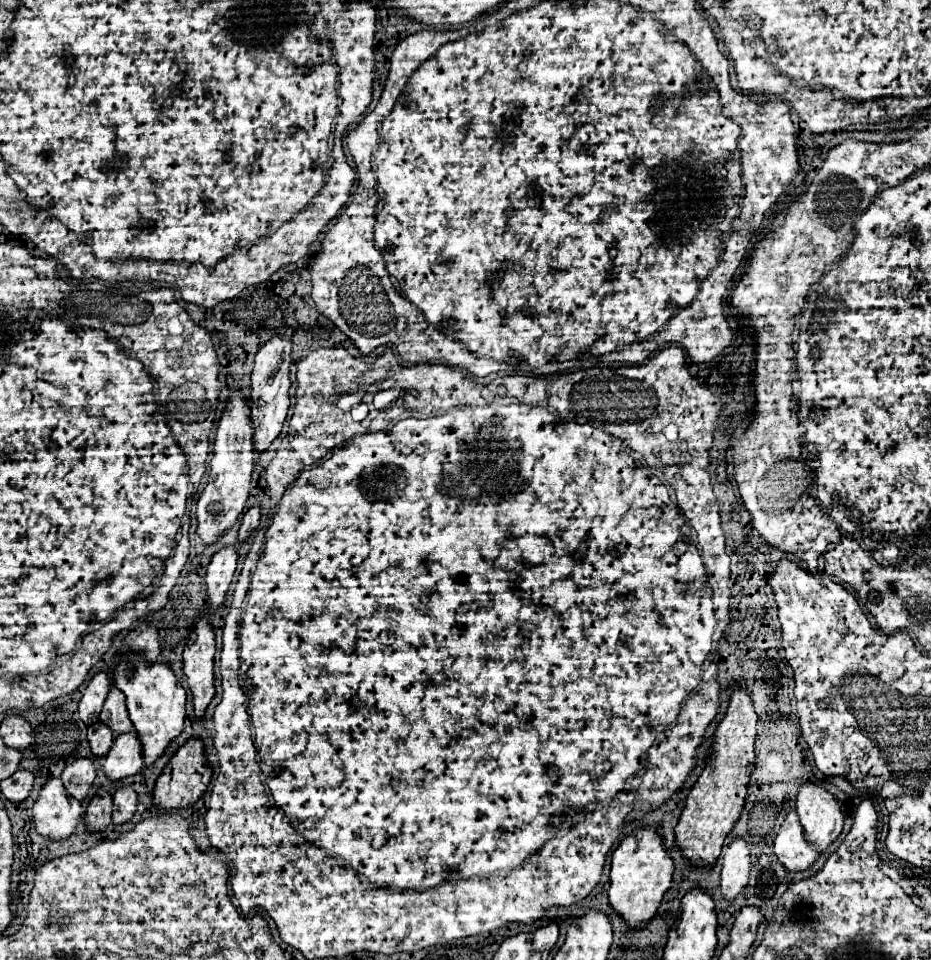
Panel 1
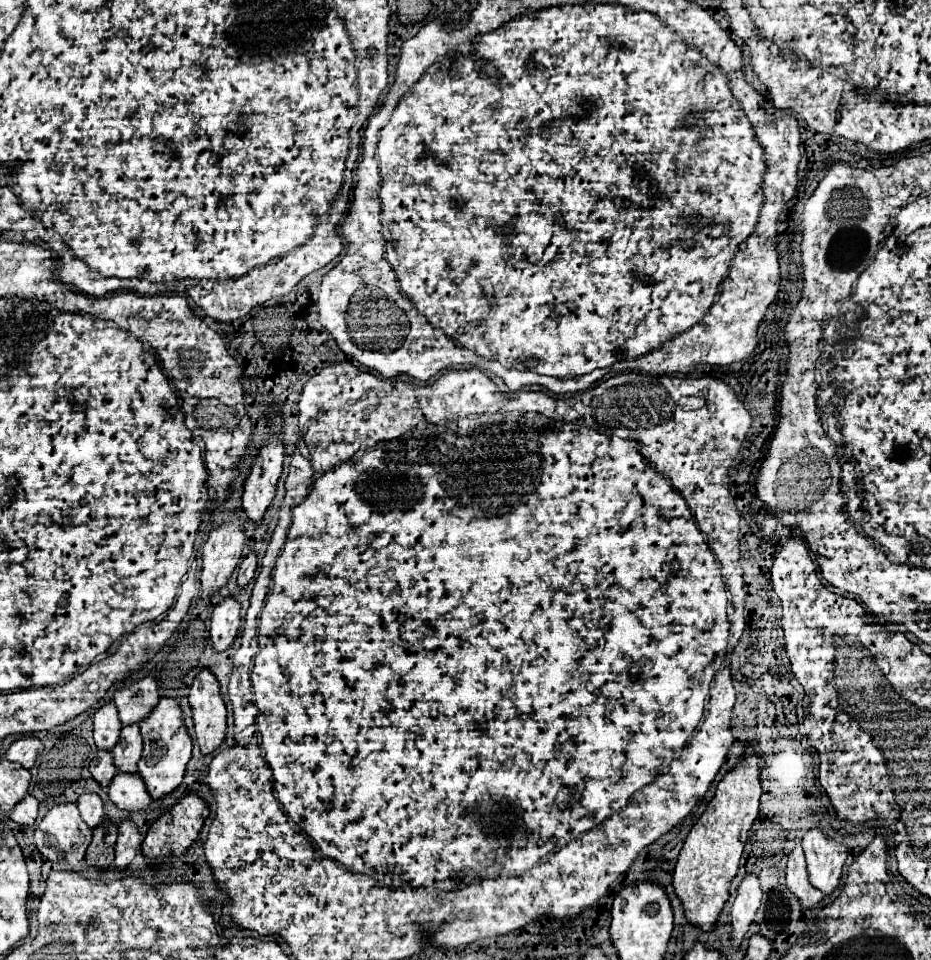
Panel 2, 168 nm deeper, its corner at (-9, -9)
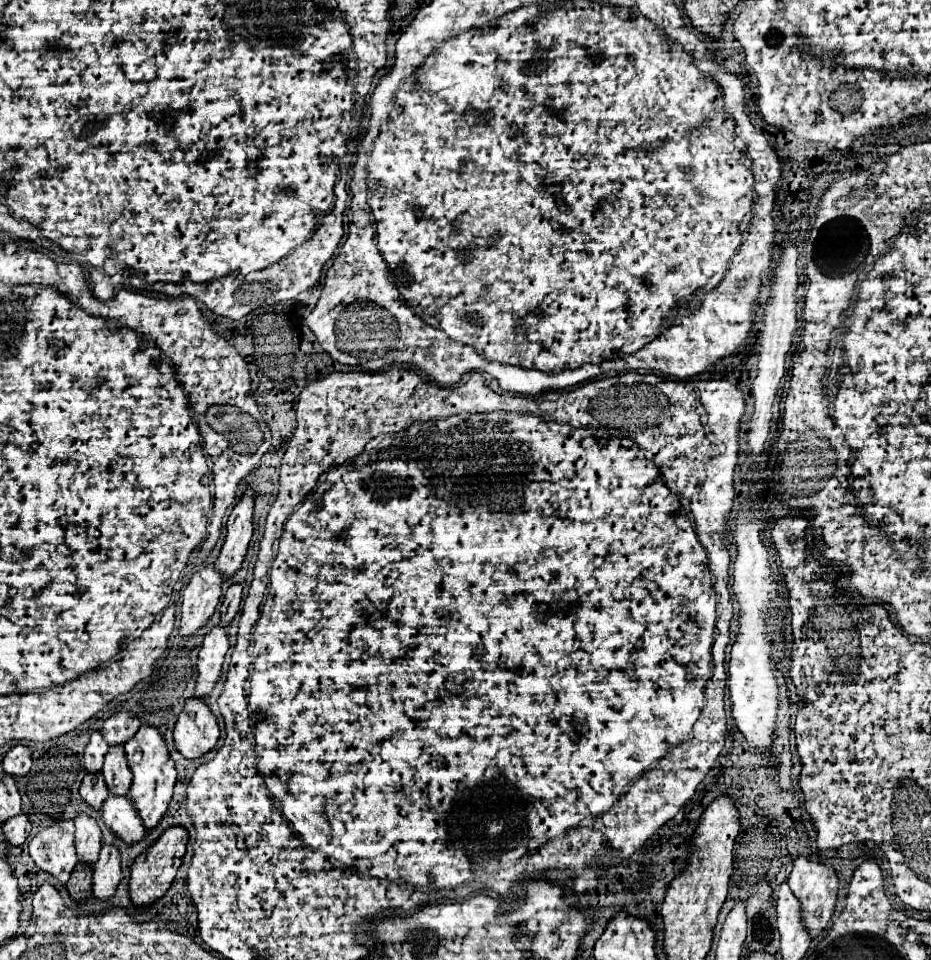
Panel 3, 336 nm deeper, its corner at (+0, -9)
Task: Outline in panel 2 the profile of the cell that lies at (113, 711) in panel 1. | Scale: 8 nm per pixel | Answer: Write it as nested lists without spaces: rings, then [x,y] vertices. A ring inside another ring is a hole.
[[[138,725],[122,727],[122,739],[118,741],[118,747],[112,751],[114,765],[120,773],[136,773],[138,759],[142,757],[142,737]]]

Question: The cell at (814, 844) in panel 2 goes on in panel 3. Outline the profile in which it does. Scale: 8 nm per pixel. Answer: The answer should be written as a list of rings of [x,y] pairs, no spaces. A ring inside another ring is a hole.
[[[799,855],[793,861],[793,871],[789,875],[789,887],[803,905],[803,917],[805,917],[807,929],[811,931],[813,937],[817,937],[827,927],[827,923],[835,911],[835,899],[837,899],[837,889],[839,889],[839,879],[837,879],[835,869],[831,865],[815,863],[815,861],[807,859],[805,855]]]

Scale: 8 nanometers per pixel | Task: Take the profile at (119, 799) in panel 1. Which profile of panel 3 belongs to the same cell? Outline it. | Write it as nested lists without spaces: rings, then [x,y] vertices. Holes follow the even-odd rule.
[[[103,845],[97,863],[93,865],[93,895],[109,899],[121,881],[121,853],[115,845]]]

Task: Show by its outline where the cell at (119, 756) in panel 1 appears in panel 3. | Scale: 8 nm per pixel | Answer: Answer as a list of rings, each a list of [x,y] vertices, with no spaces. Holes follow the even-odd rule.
[[[109,795],[109,797],[105,799],[101,811],[103,811],[103,821],[105,821],[105,825],[107,825],[113,833],[117,833],[125,843],[137,843],[137,841],[143,839],[145,827],[143,827],[143,823],[141,823],[141,817],[137,815],[137,809],[133,809],[133,801],[131,801],[127,795]]]

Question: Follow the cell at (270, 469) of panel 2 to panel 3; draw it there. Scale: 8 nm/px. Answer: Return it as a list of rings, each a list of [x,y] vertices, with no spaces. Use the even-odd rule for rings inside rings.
[[[249,487],[229,515],[227,537],[221,555],[215,561],[223,577],[231,577],[233,573],[237,573],[243,563],[247,545],[253,535],[253,505],[255,505],[255,493]]]

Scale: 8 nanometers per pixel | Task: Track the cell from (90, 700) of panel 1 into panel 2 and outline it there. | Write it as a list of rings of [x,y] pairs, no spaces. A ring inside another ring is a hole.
[[[114,703],[100,707],[92,719],[94,719],[96,747],[102,751],[112,751],[120,739],[120,729],[122,729],[122,723],[118,719],[118,711],[116,711]]]

